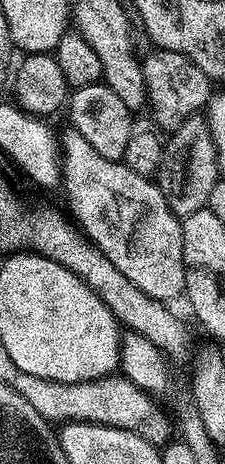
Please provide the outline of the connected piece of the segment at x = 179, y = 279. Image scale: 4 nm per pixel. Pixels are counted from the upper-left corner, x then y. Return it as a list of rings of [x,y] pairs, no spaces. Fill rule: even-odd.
[[[70,126],[64,128],[63,133],[58,133],[57,145],[61,153],[61,185],[71,207],[70,219],[91,243],[97,245],[101,254],[105,254],[105,258],[109,258],[109,262],[113,262],[113,266],[117,266],[117,270],[137,286],[137,290],[145,290],[145,294],[154,300],[172,302],[178,296],[180,299],[187,286],[183,265],[183,225],[180,217],[169,210],[158,183],[141,174],[133,174],[133,170],[121,162],[101,158],[101,154],[85,142],[81,130]]]

